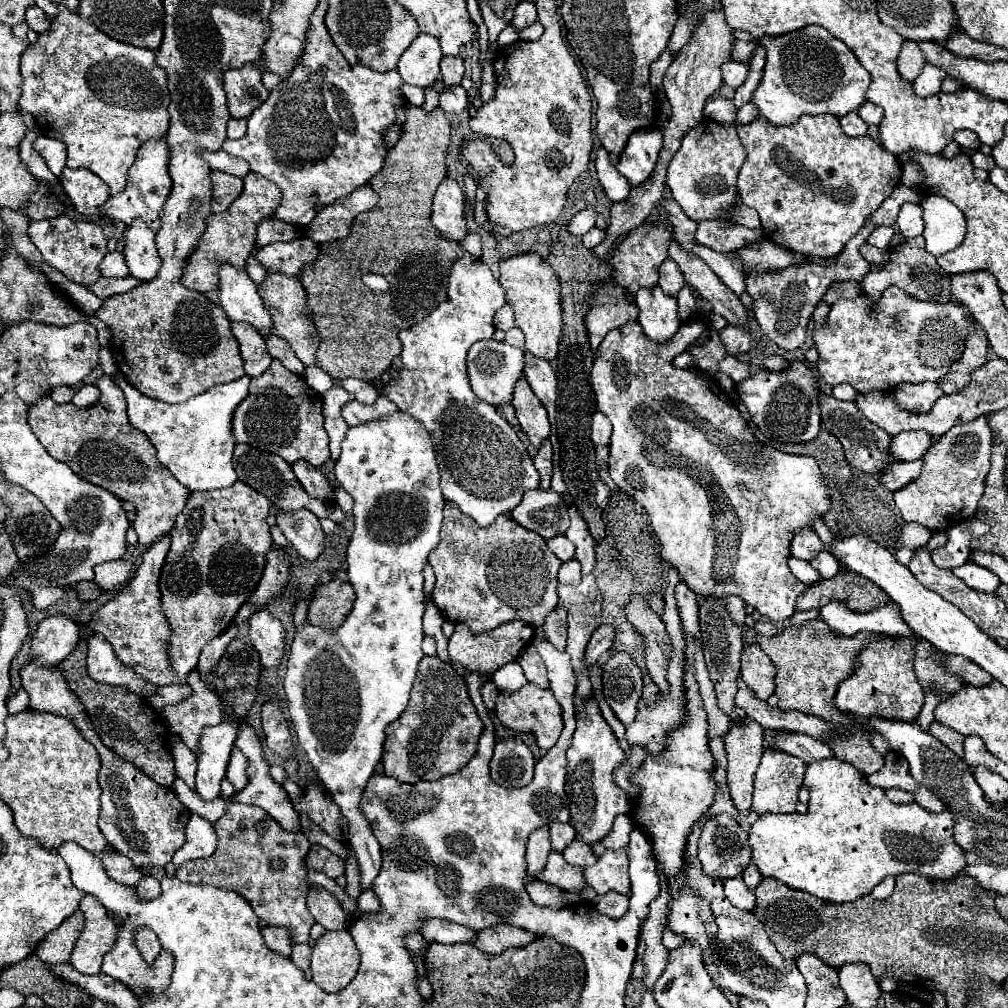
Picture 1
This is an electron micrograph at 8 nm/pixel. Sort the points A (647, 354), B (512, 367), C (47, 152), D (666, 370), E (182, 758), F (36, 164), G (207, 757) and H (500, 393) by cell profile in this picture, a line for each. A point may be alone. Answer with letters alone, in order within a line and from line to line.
A D
B H
C
E
F
G

